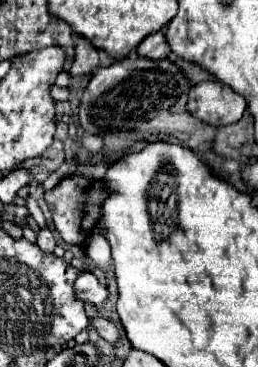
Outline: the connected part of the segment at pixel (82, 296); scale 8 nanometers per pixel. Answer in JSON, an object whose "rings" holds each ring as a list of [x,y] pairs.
{"rings":[[[82,273],[76,277],[74,293],[78,301],[92,303],[92,305],[100,305],[108,297],[108,289],[102,287],[92,273]]]}

